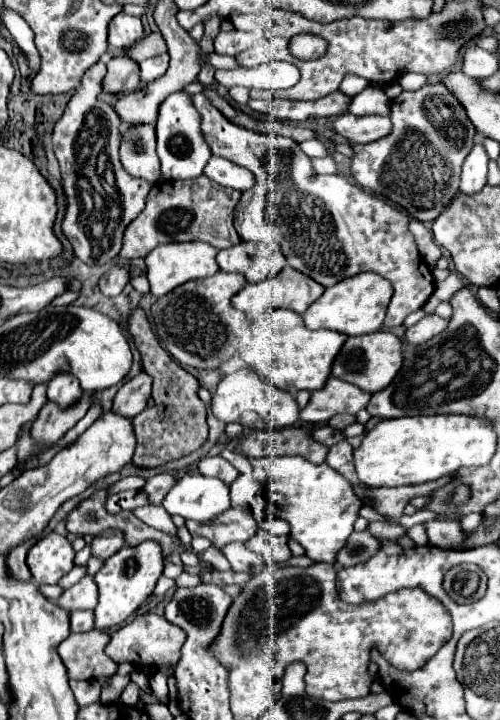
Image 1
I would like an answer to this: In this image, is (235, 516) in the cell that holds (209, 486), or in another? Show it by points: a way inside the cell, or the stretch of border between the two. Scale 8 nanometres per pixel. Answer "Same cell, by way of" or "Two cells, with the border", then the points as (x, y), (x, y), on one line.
Two cells, with the border (186, 520), (199, 521), (200, 523), (209, 523), (210, 521), (212, 521), (212, 519), (215, 519), (220, 513), (225, 513), (231, 507)

